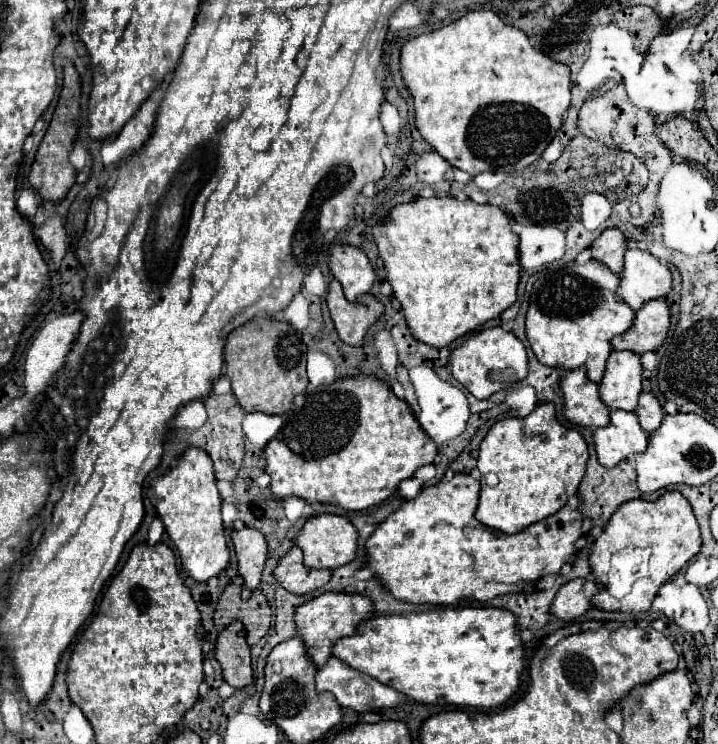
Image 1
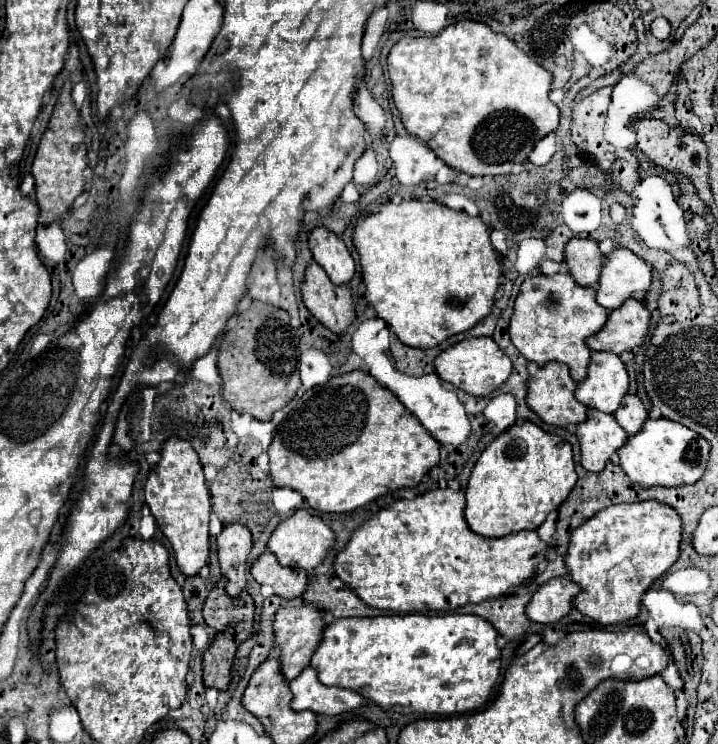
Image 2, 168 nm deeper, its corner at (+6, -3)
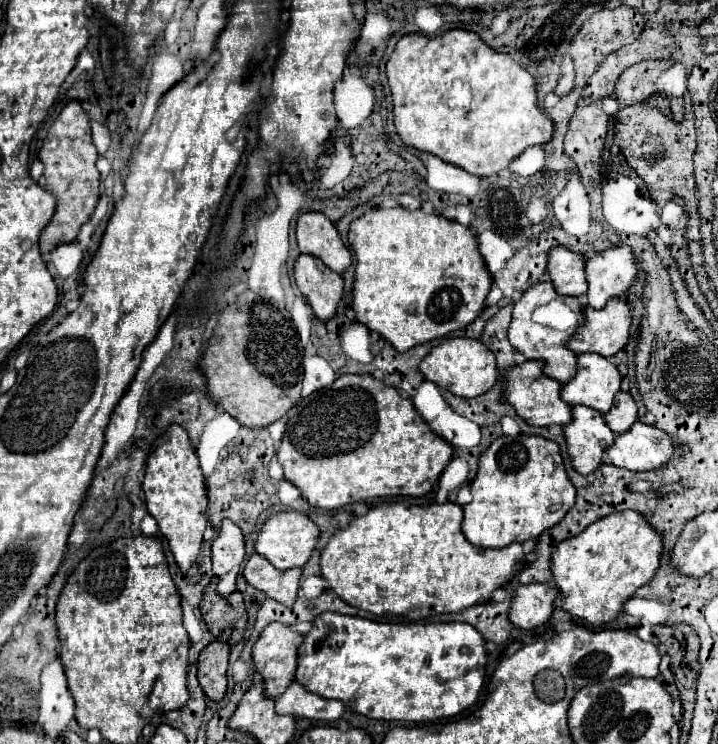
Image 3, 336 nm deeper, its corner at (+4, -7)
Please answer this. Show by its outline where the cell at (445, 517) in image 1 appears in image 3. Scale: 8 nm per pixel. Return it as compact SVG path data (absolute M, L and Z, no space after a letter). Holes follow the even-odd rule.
M403 502L394 503L382 503L382 505L372 506L369 508L366 515L362 517L356 517L350 521L348 527L340 529L338 533L332 535L332 539L328 541L328 545L322 549L322 555L320 555L320 573L322 573L322 579L328 583L328 587L342 599L346 601L348 605L352 607L358 607L358 609L364 609L364 611L370 611L370 613L376 613L376 615L384 615L384 613L390 613L390 615L400 615L400 617L406 617L408 621L422 621L422 619L428 619L428 617L434 617L434 615L442 615L442 613L456 613L456 611L462 611L466 607L472 607L480 601L486 601L490 599L492 591L502 587L506 581L510 581L516 573L518 573L518 567L524 565L524 551L522 551L522 545L518 543L510 543L508 547L502 547L502 549L482 549L482 547L474 547L462 533L460 529L460 521L462 521L462 507L460 505L454 505L454 503L434 503L430 507L418 507L418 505L406 505Z

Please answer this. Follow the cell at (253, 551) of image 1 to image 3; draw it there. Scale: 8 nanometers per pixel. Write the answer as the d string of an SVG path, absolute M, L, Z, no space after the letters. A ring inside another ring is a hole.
M230 519L222 521L220 533L212 543L212 571L218 577L218 595L230 595L236 591L236 577L244 561L244 535Z

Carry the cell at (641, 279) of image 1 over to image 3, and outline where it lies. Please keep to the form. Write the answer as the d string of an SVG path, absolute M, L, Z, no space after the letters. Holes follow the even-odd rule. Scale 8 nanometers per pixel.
M612 247L586 257L586 301L594 309L602 309L612 297L626 297L628 287L636 279L636 259L630 247Z

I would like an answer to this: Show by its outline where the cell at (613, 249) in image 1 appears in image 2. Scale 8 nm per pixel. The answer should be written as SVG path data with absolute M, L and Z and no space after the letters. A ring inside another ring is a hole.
M574 237L566 247L566 263L576 283L596 285L596 279L600 279L600 265L604 265L604 253L598 249L596 239Z

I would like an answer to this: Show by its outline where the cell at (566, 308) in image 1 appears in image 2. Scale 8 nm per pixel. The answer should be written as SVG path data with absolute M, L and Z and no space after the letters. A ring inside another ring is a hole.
M570 273L558 275L538 275L526 279L514 303L514 315L510 319L510 339L514 347L536 365L546 365L550 361L566 363L570 367L572 379L584 381L588 375L588 363L592 351L586 339L596 335L608 321L608 311L596 303L594 287L578 287Z

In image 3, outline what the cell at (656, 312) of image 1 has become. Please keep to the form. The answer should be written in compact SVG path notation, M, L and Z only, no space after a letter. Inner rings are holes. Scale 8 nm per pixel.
M610 299L602 311L584 307L584 323L566 341L566 347L574 353L598 353L612 357L630 339L630 307L624 299Z

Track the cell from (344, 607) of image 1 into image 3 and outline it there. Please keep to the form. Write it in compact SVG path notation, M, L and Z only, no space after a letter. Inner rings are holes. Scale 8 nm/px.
M270 623L254 643L254 671L262 677L266 697L276 699L294 681L296 649L302 639L304 637L288 625Z

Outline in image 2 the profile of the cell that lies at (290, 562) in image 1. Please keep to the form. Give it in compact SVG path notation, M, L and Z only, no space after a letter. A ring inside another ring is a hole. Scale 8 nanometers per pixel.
M266 551L264 555L260 555L254 565L252 565L252 577L260 583L260 585L272 585L274 593L284 597L284 599L294 599L294 597L302 597L302 593L308 587L308 573L300 571L300 569L290 569L290 567L282 567L276 559L276 555L272 555L270 551Z

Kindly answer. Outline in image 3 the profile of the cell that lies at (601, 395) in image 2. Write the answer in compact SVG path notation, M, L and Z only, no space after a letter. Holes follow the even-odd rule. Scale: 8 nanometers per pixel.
M596 353L578 355L578 373L562 385L560 397L568 405L586 405L606 413L614 395L620 391L620 373L616 365Z

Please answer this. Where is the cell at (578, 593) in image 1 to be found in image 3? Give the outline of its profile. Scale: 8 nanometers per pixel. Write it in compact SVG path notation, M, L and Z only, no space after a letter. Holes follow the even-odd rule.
M550 583L520 585L512 595L512 605L508 611L510 623L520 629L534 629L544 625L554 611L554 599L558 595L558 589Z

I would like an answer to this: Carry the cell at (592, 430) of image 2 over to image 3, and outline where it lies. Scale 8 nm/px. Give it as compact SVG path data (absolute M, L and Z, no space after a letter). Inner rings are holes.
M572 407L572 421L562 427L568 445L572 467L588 475L602 463L604 449L614 443L614 433L604 423L602 413L590 411L588 407Z

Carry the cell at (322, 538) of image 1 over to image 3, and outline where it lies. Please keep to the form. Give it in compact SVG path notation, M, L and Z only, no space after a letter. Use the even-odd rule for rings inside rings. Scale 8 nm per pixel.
M280 511L266 519L266 523L262 525L258 539L254 543L254 549L258 555L266 557L276 569L284 571L284 569L292 569L292 567L302 567L310 559L310 555L316 547L318 535L320 535L320 531L310 521L308 515L298 513L298 511Z

